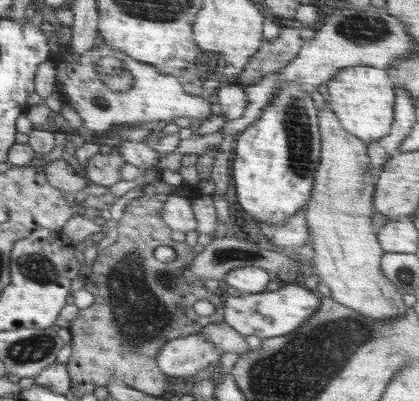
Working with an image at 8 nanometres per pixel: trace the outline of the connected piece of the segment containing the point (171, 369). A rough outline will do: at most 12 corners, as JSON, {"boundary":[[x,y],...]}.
{"boundary":[[200,332],[168,341],[160,368],[194,377],[219,363],[221,351]]}

